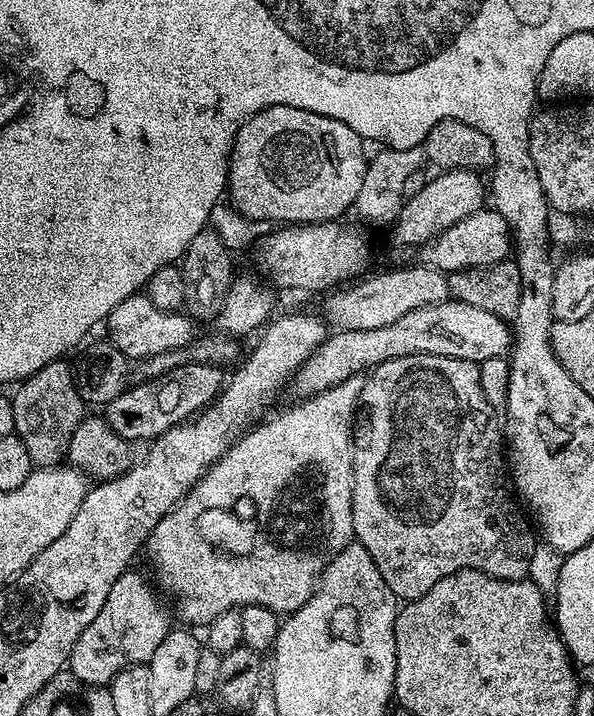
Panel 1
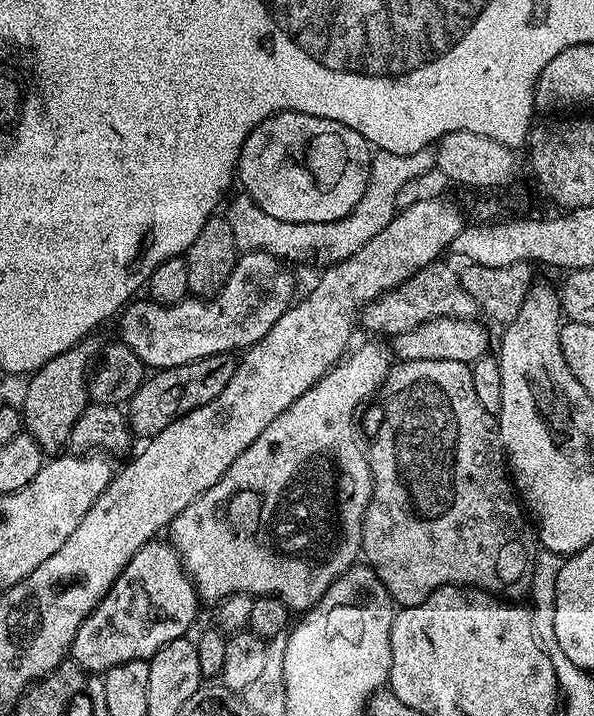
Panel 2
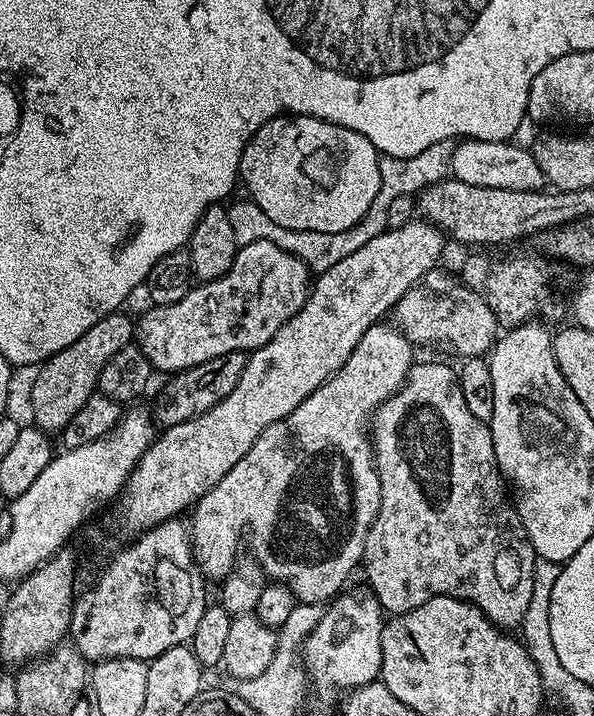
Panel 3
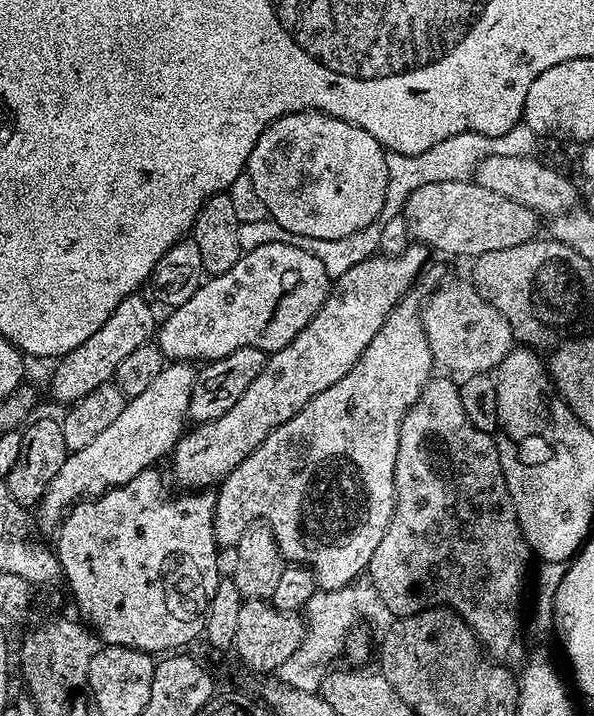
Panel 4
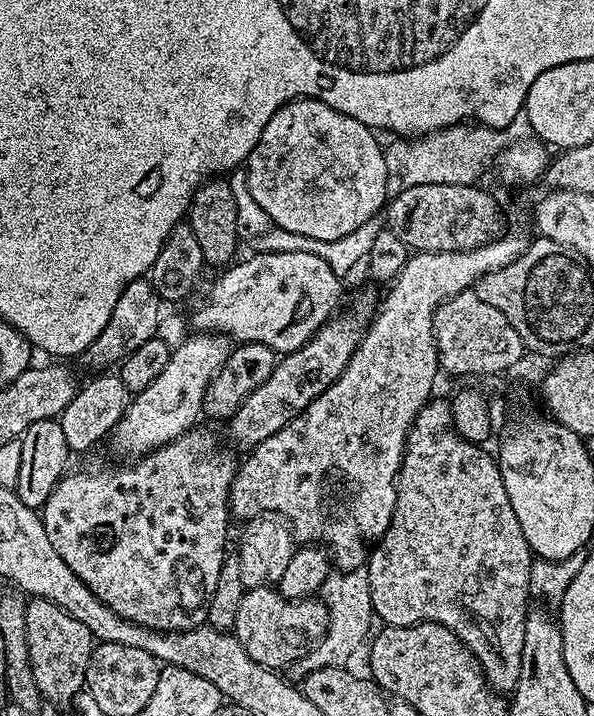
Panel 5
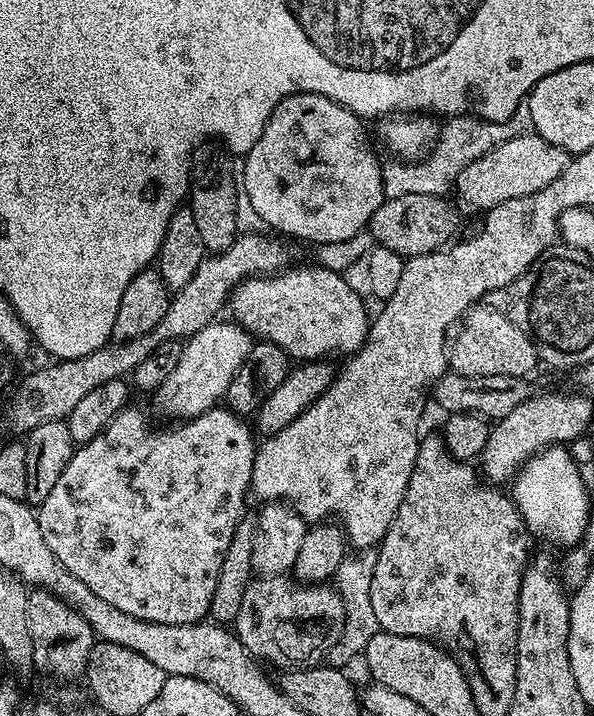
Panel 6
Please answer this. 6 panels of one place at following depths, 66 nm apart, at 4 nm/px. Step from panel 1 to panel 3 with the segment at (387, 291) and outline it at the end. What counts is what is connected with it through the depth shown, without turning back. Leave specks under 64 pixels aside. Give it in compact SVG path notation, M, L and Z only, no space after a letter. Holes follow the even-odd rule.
M440 271L428 272L410 290L406 290L406 294L402 294L402 298L390 313L395 327L399 328L404 338L411 340L413 345L437 344L440 348L449 348L450 351L457 352L460 358L480 358L491 353L492 345L498 339L498 325L490 306L486 306L486 302L453 273L452 277L450 273Z

